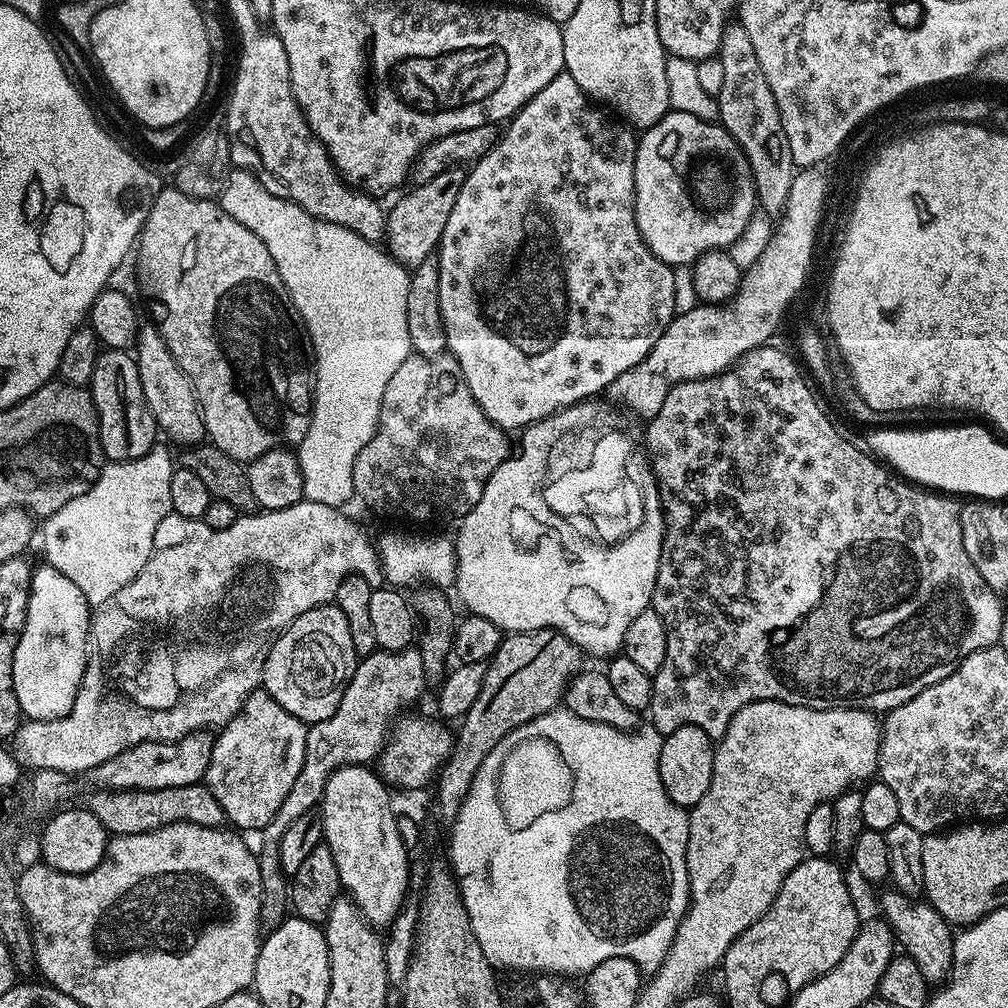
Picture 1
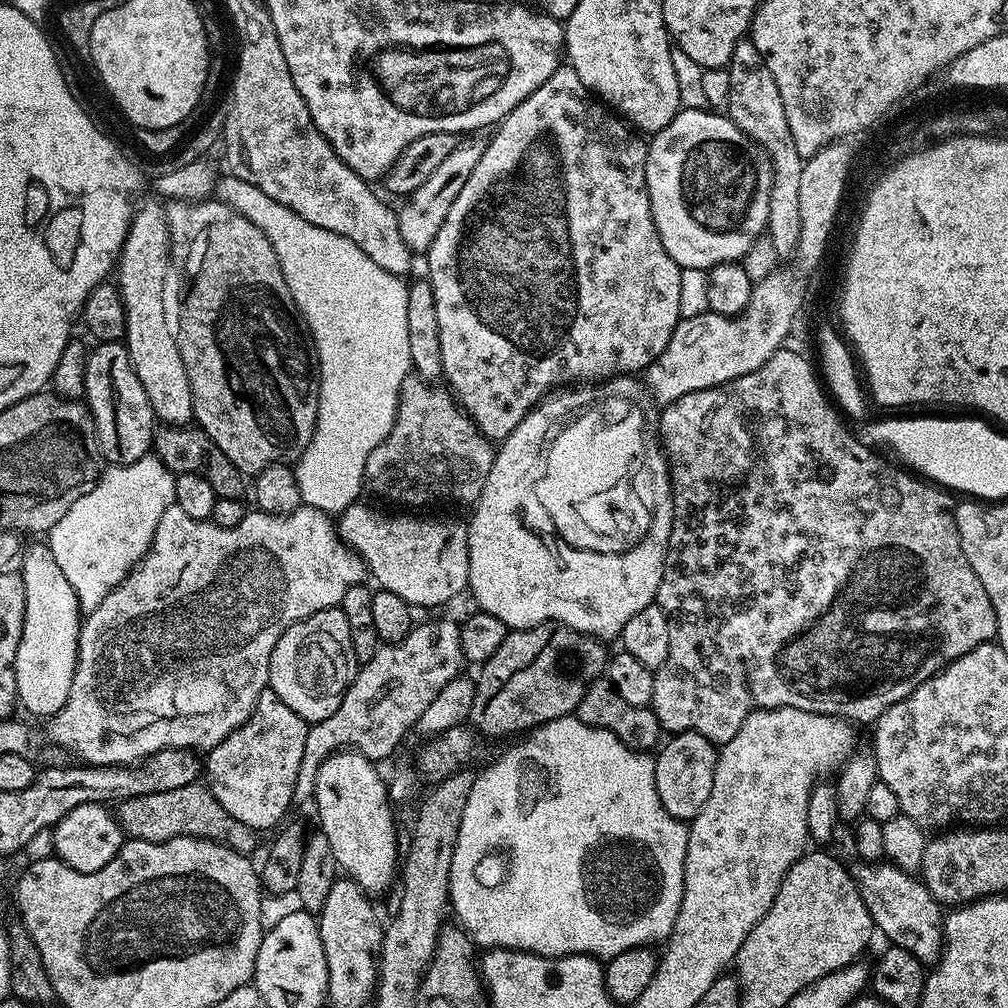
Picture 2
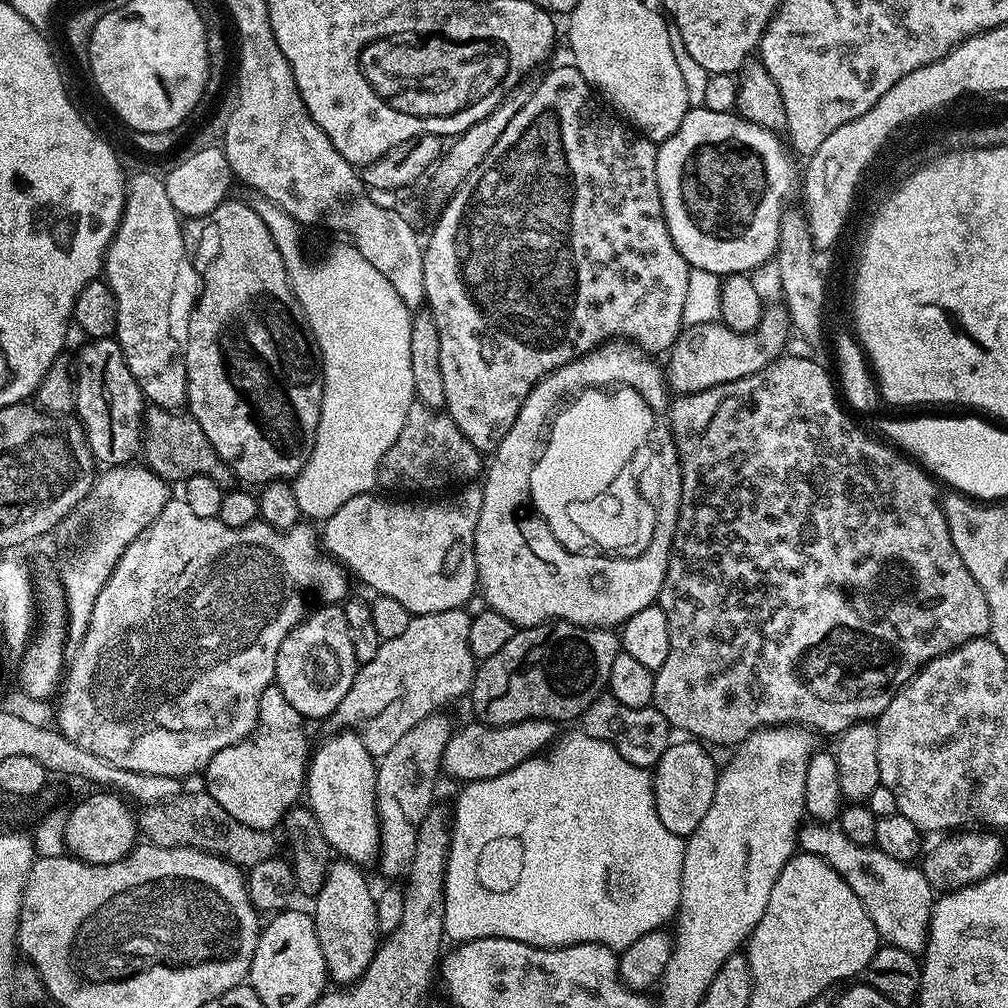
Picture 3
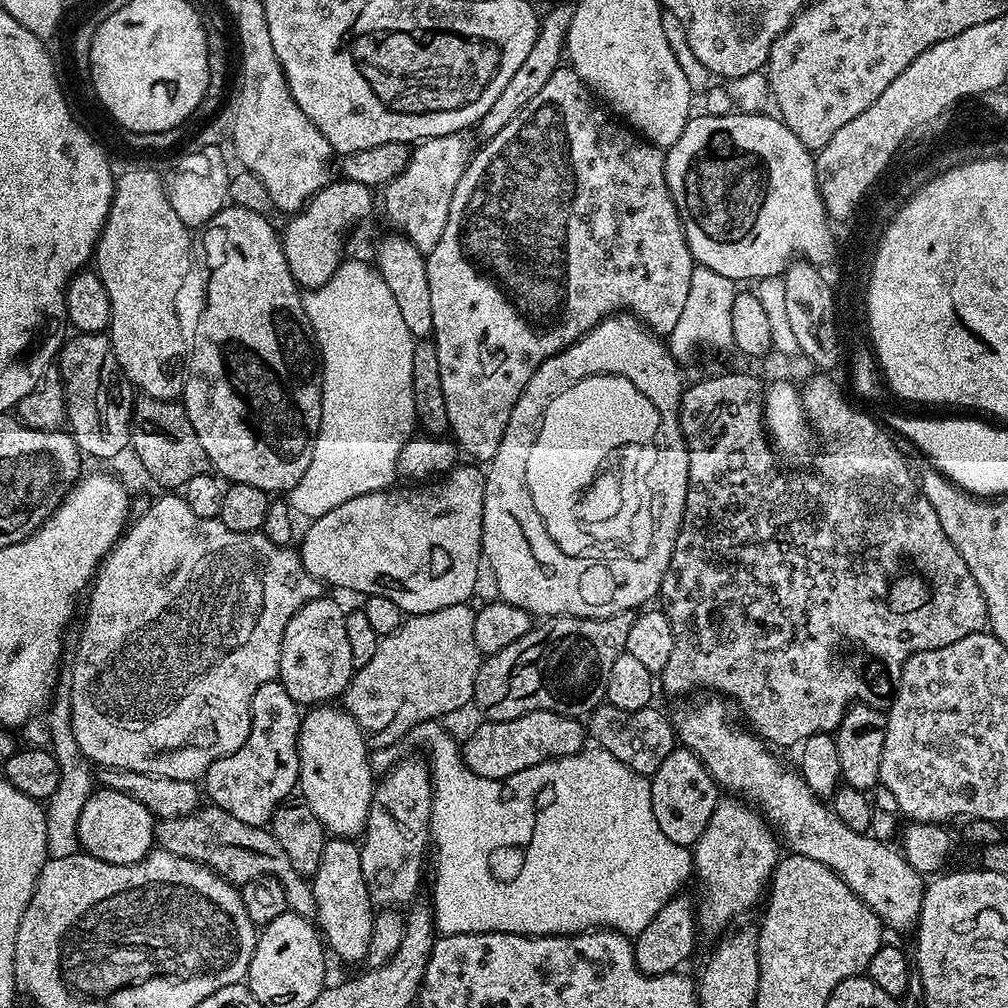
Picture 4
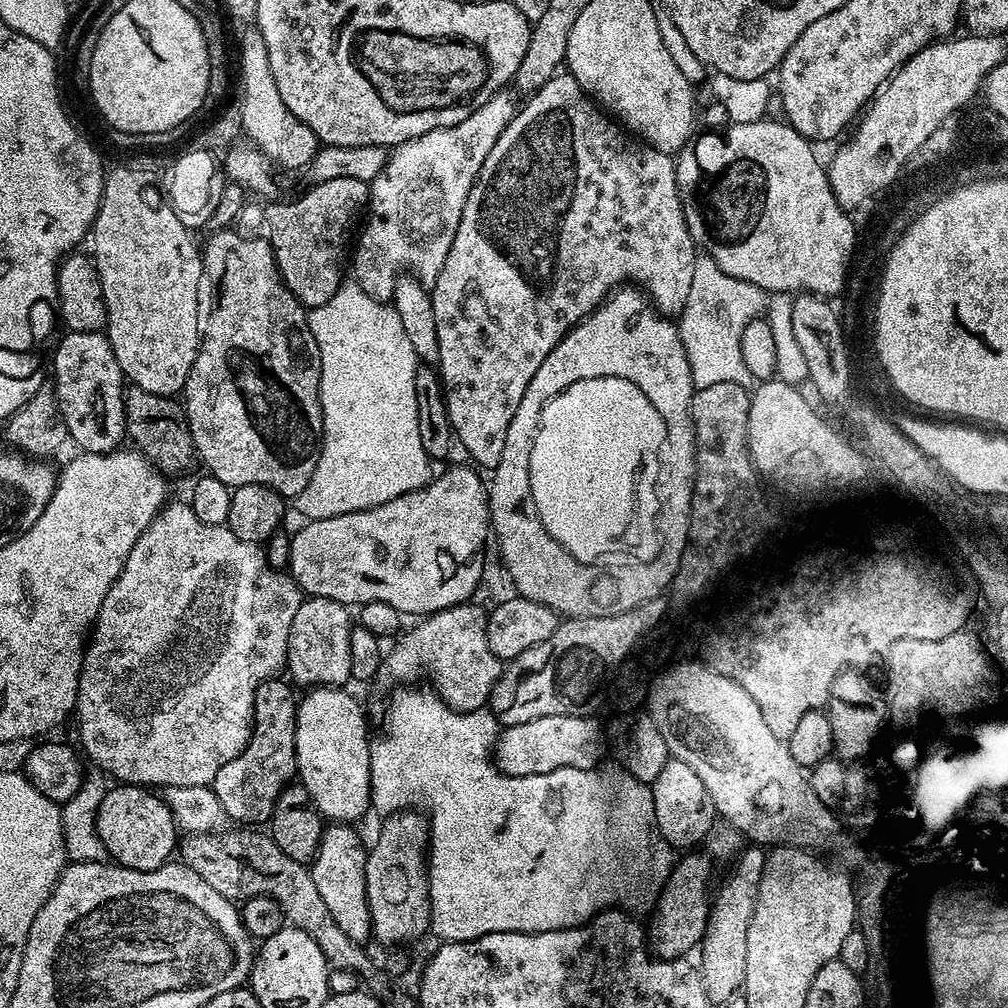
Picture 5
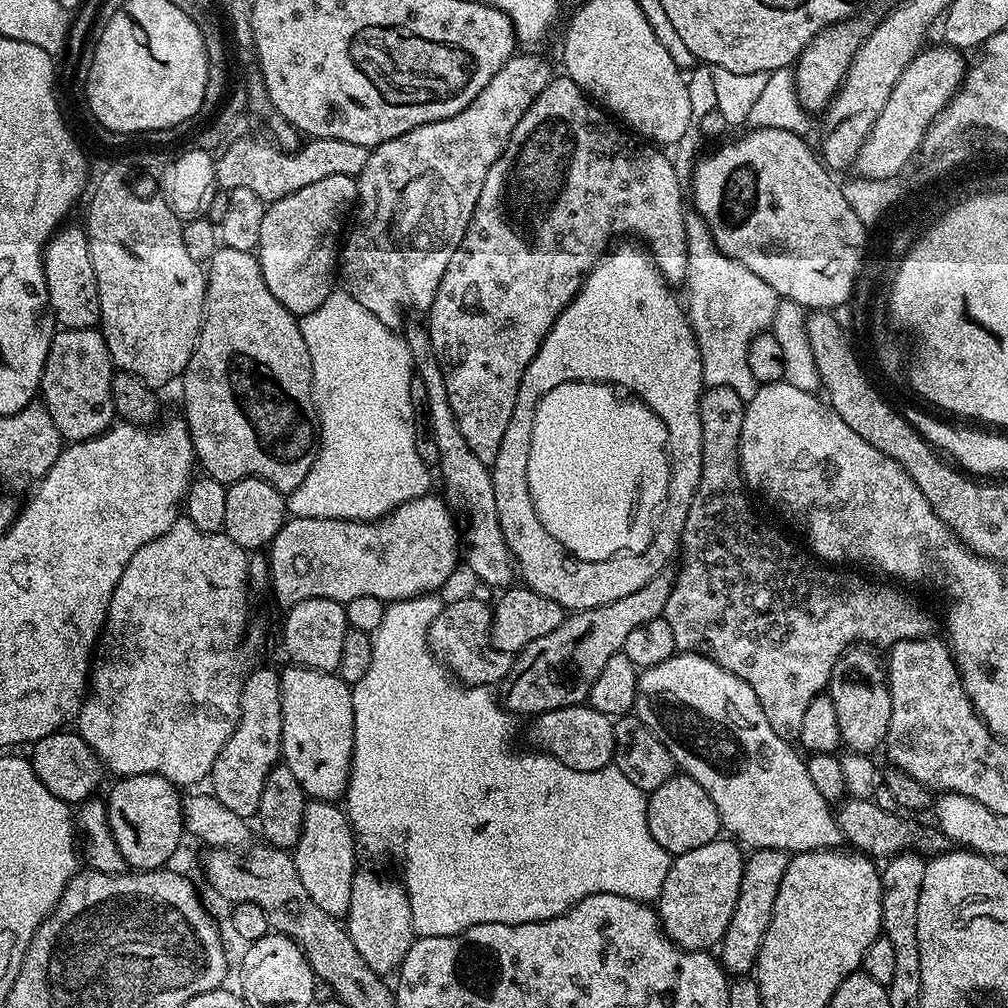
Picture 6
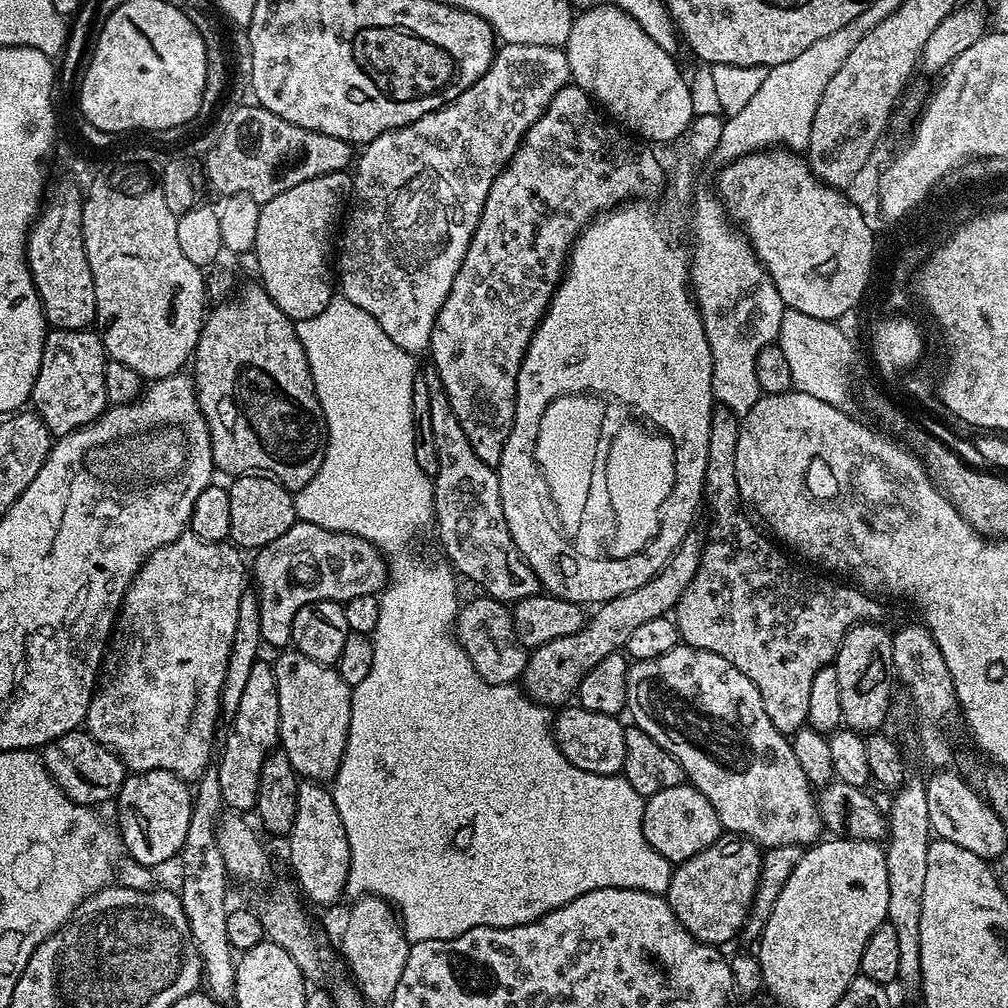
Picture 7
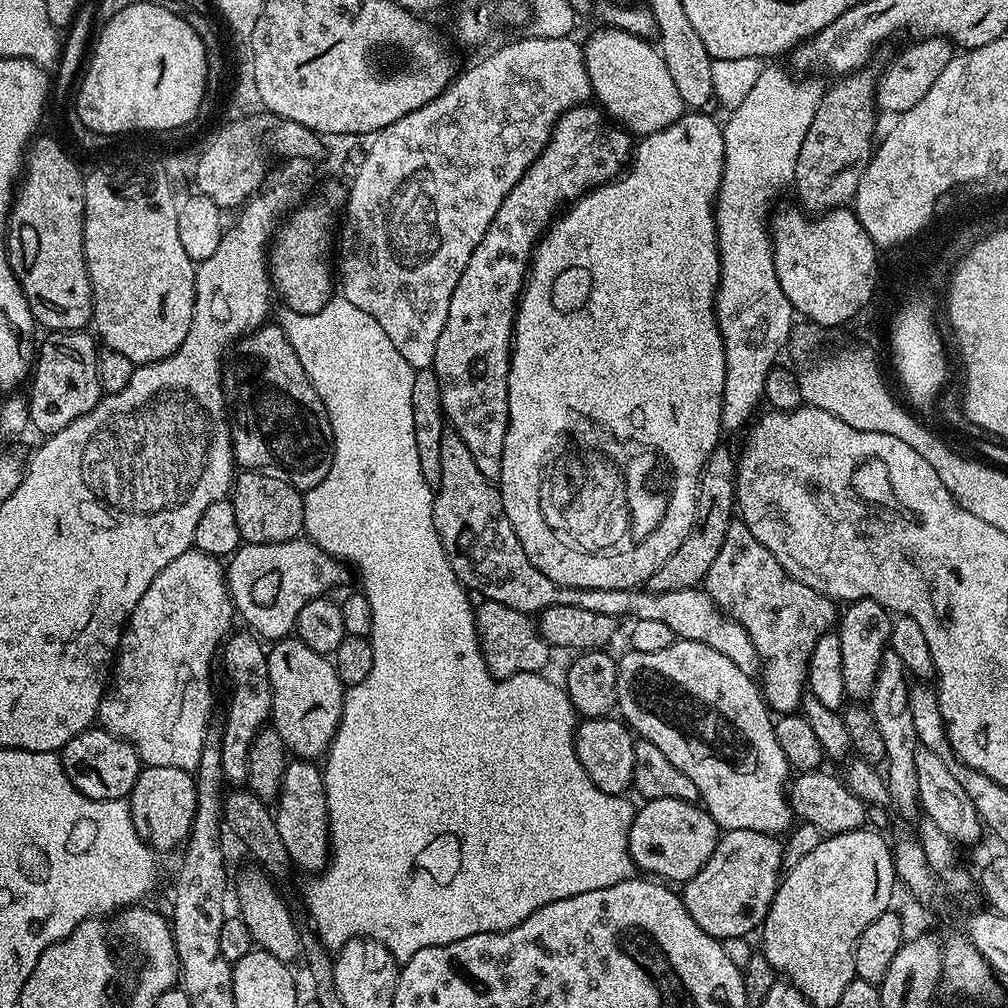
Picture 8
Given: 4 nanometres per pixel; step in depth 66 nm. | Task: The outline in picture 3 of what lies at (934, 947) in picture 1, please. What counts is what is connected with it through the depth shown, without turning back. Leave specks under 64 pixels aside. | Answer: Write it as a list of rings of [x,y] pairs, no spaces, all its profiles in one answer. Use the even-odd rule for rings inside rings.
[[[808,822],[798,833],[800,852],[821,856],[827,864],[858,894],[858,902],[870,914],[884,944],[893,944],[913,954],[923,953],[928,946],[928,919],[932,913],[934,891],[926,874],[915,863],[890,858],[880,848],[848,840],[839,827],[828,822]]]

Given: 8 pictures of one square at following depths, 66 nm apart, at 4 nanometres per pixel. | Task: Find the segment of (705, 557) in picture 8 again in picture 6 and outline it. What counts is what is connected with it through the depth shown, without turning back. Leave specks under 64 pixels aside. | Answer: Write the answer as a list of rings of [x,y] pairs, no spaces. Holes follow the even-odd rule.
[[[657,571],[655,578],[642,586],[642,590],[634,590],[634,594],[626,594],[626,598],[618,598],[618,602],[606,606],[573,611],[558,630],[550,630],[546,638],[530,642],[530,646],[515,657],[506,681],[508,689],[502,700],[508,711],[517,717],[532,718],[541,712],[585,703],[610,658],[622,652],[630,630],[663,617],[673,583],[671,571]]]

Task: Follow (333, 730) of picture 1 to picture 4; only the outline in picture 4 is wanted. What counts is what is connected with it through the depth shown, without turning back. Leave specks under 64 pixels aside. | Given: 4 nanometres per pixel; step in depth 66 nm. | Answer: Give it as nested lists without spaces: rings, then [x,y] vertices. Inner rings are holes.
[[[468,602],[446,606],[430,614],[408,616],[400,628],[394,630],[394,634],[381,639],[378,650],[374,650],[374,658],[370,658],[366,666],[355,669],[352,683],[343,694],[342,704],[362,726],[376,728],[376,733],[370,736],[373,745],[388,746],[384,744],[402,739],[407,732],[409,735],[416,725],[439,721],[444,718],[440,716],[448,716],[473,703],[474,686],[482,663],[480,651],[474,642],[475,617],[476,608]]]

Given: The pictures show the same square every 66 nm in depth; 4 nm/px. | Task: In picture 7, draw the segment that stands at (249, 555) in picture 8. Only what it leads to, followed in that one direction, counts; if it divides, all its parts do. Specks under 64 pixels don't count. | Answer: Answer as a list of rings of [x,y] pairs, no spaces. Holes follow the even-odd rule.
[[[305,520],[290,526],[282,538],[274,538],[255,556],[250,576],[256,579],[254,599],[260,607],[262,641],[275,650],[287,649],[292,644],[294,614],[302,606],[319,600],[343,602],[358,598],[358,594],[375,596],[384,591],[390,580],[388,565],[379,548],[360,536],[331,532]]]

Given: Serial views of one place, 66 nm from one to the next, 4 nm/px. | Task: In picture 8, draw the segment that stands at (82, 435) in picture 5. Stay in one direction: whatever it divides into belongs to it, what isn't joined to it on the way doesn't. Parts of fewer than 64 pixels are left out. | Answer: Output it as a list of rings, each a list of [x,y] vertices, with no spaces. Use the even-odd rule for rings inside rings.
[[[91,331],[52,332],[39,341],[34,357],[34,367],[30,373],[32,389],[26,392],[30,424],[47,438],[58,434],[70,422],[90,414],[102,395],[98,382],[98,340]]]

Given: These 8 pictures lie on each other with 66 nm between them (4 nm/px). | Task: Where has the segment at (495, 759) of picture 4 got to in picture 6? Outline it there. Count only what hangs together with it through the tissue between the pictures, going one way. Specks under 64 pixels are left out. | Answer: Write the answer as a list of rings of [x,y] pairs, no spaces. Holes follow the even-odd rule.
[[[587,703],[541,712],[531,724],[532,736],[540,747],[537,749],[541,753],[555,756],[558,763],[565,764],[570,770],[593,772],[613,763],[616,754],[613,717],[600,713]]]

